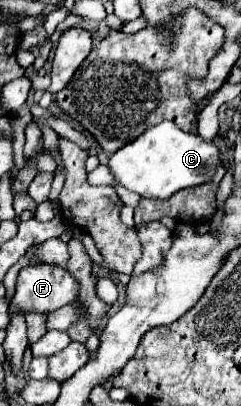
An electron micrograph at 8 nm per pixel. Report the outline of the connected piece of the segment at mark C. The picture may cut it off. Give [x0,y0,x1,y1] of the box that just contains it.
[108,121,220,199]

